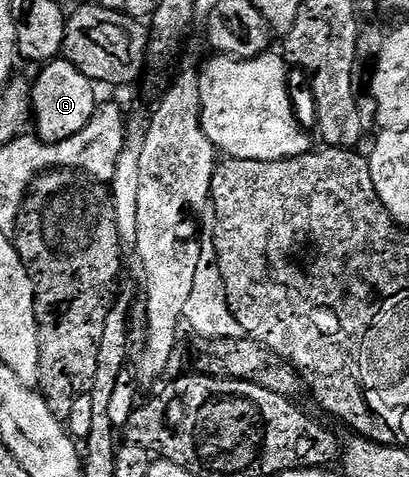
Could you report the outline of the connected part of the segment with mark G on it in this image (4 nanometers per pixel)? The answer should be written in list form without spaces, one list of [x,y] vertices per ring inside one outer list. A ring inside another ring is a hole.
[[[63,57],[51,60],[41,71],[44,72],[32,83],[31,118],[34,127],[36,123],[34,131],[46,143],[60,143],[73,137],[90,122],[98,106],[97,88],[81,68],[75,67]]]

